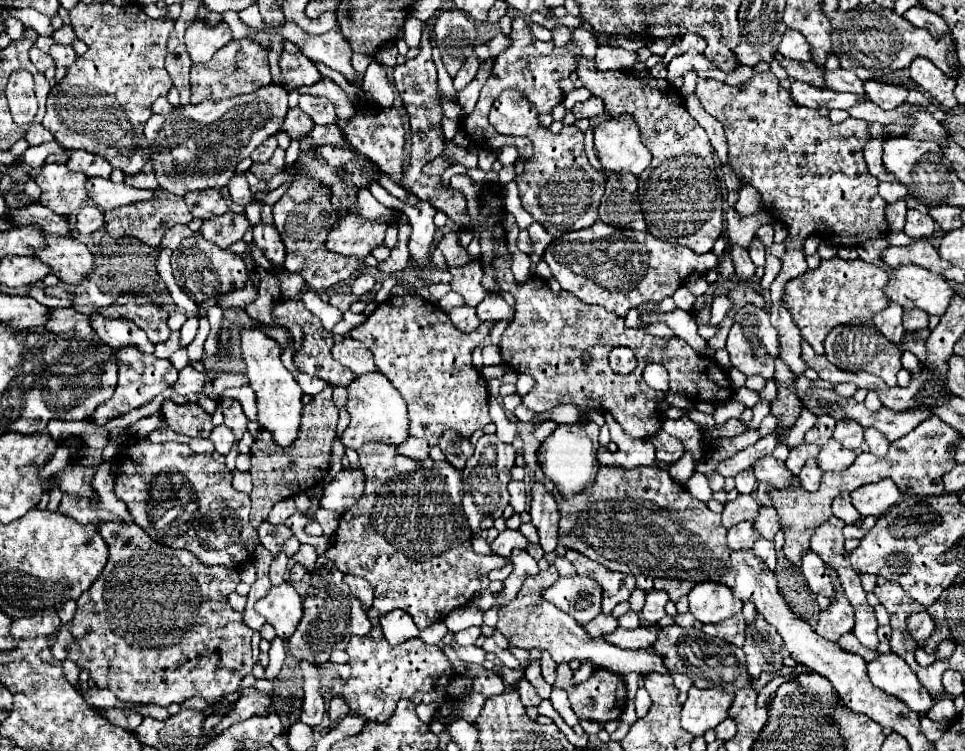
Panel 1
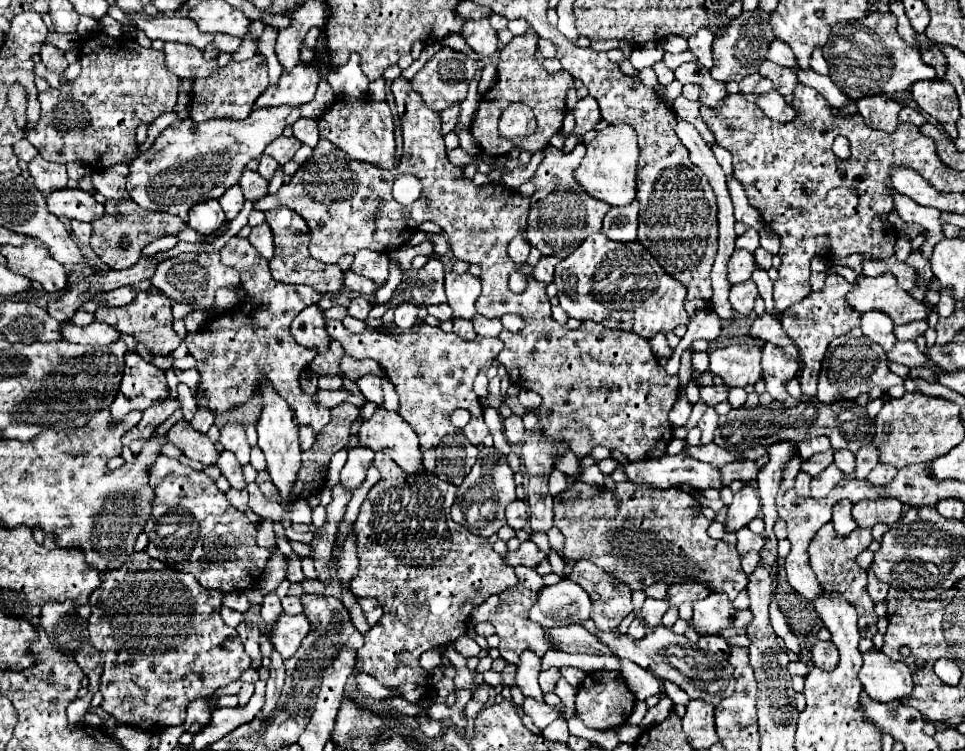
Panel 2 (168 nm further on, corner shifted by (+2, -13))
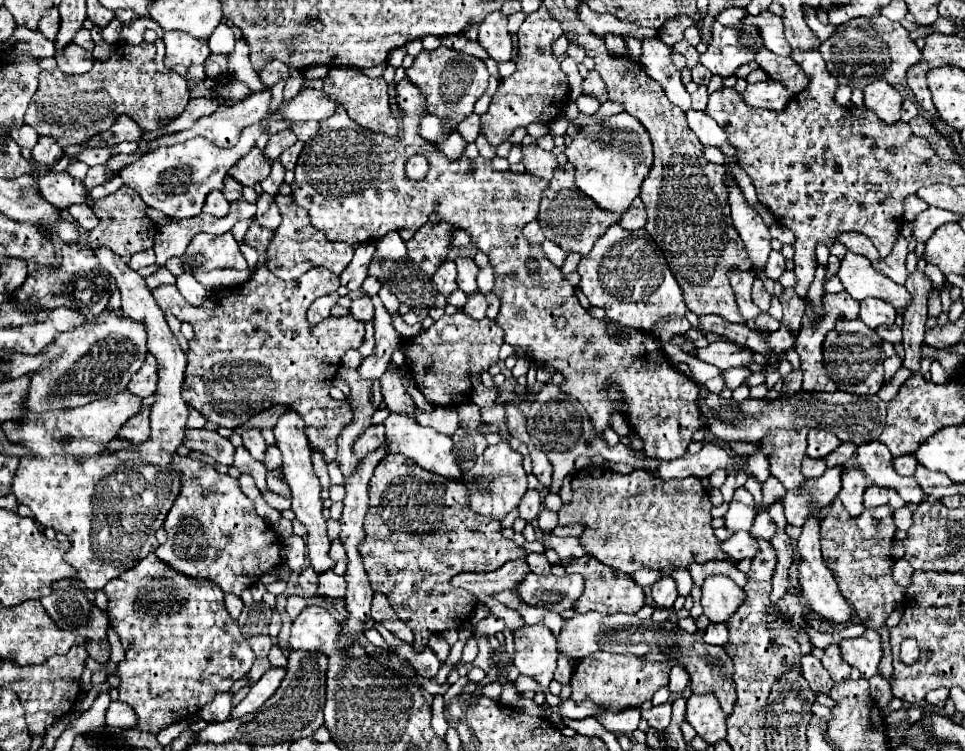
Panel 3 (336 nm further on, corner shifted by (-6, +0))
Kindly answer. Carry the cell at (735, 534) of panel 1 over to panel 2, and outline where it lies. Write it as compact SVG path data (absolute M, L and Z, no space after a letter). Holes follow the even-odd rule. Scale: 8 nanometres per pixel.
M743 527L737 531L737 553L743 557L749 551L761 551L765 545L765 539L757 533L753 533L749 527Z

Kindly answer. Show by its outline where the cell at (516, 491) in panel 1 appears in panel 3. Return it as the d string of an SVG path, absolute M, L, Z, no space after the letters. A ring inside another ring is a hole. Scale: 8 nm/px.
M527 490L525 492L525 496L519 502L519 512L521 512L521 518L525 518L527 522L537 520L537 516L541 512L541 498L539 498L537 490Z

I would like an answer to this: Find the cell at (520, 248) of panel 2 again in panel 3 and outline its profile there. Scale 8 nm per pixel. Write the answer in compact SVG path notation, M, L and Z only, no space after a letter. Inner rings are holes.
M537 220L529 222L529 224L523 228L523 234L525 234L525 238L527 238L529 242L543 242L543 240L545 240L545 232L541 230L541 226L539 226Z

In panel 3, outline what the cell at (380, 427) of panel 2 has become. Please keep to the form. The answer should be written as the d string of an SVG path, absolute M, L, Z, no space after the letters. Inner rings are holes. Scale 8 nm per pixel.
M393 412L385 420L385 436L387 436L387 442L389 442L389 452L401 452L407 458L411 458L413 462L417 462L421 468L425 468L425 470L429 470L433 474L439 474L439 476L443 476L447 480L461 482L463 472L461 472L461 468L457 464L457 458L453 454L451 436L435 432L433 428L425 428L425 426L417 424L415 420L405 418L403 414L393 414Z

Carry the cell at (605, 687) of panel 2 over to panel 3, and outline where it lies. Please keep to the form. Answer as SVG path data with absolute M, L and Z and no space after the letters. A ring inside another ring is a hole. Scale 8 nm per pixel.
M597 652L589 654L585 658L579 658L573 664L573 676L571 676L571 698L575 702L601 702L605 708L611 710L625 710L641 706L645 700L653 698L653 694L667 686L669 682L669 670L671 662L653 662L645 658L637 658L633 654L609 654L609 652Z

